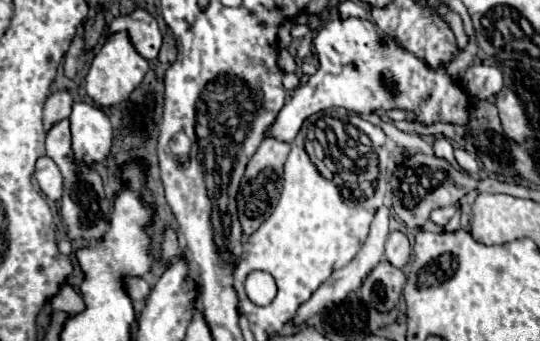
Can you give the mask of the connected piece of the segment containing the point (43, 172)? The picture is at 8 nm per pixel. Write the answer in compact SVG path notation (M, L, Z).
M41 157L37 161L35 179L37 179L41 191L51 201L59 201L63 197L63 177L61 177L61 171L49 157Z

